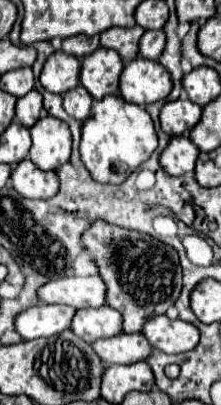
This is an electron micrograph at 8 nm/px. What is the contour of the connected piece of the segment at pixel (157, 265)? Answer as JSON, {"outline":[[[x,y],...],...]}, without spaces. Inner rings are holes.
{"outline":[[[93,223],[85,233],[83,243],[95,257],[99,273],[107,285],[107,305],[123,315],[125,333],[141,333],[149,317],[165,315],[177,301],[177,295],[181,293],[181,265],[177,251],[169,245],[109,223]]]}

